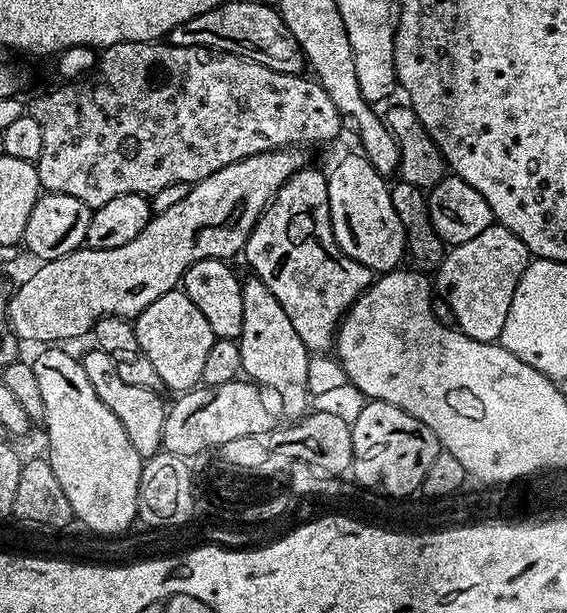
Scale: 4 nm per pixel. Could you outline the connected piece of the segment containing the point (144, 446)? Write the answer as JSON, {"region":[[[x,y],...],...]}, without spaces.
{"region":[[[89,347],[89,352],[82,356],[82,363],[86,370],[86,378],[90,378],[90,386],[94,386],[94,394],[102,398],[102,402],[122,422],[122,430],[126,430],[126,438],[130,438],[130,446],[138,450],[142,458],[157,456],[164,446],[164,427],[166,426],[166,414],[169,405],[164,404],[164,396],[154,390],[146,390],[146,386],[129,386],[118,375],[118,369],[114,361],[102,350]]]}

